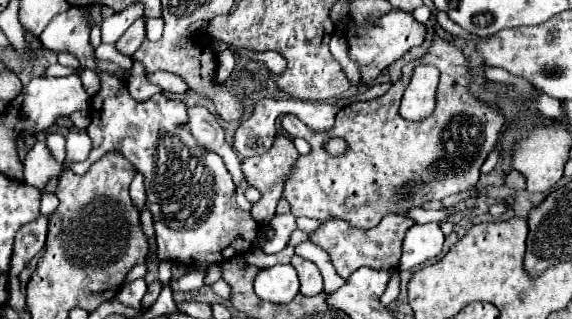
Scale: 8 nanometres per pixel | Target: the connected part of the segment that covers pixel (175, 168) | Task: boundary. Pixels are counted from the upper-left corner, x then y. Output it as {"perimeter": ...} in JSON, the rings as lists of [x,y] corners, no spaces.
{"perimeter":[[[101,75],[101,91],[91,101],[91,125],[87,127],[87,135],[93,141],[88,158],[81,163],[69,163],[69,169],[77,175],[84,175],[89,167],[109,151],[117,151],[127,161],[131,161],[137,171],[145,175],[147,189],[147,207],[153,213],[155,235],[157,235],[157,255],[159,259],[169,259],[183,265],[193,265],[197,261],[221,263],[231,259],[233,255],[243,255],[251,251],[257,243],[257,233],[261,225],[253,219],[251,211],[243,211],[235,203],[235,185],[231,181],[231,173],[225,169],[225,163],[217,153],[209,153],[201,149],[189,131],[187,107],[183,101],[167,99],[163,93],[153,95],[149,101],[135,101],[127,93],[125,81],[117,77]]]}

